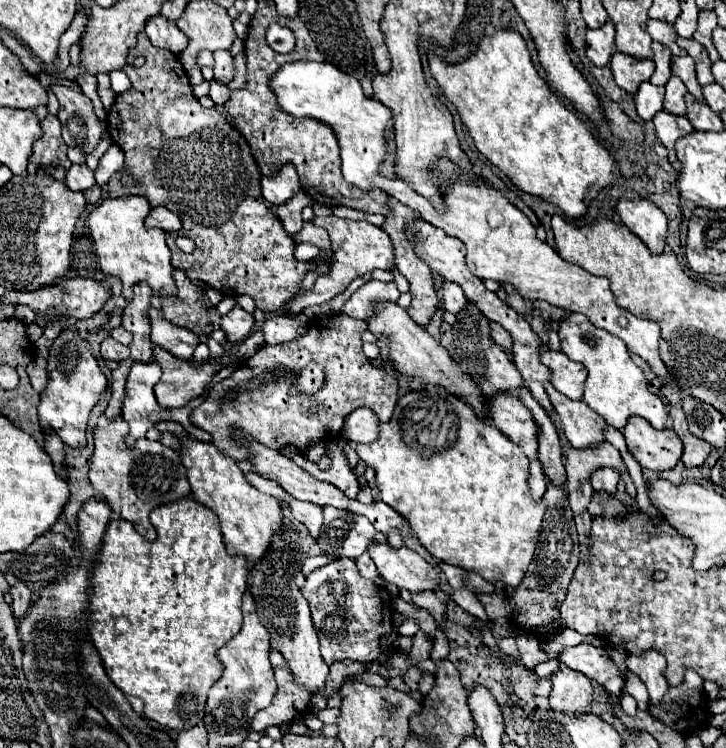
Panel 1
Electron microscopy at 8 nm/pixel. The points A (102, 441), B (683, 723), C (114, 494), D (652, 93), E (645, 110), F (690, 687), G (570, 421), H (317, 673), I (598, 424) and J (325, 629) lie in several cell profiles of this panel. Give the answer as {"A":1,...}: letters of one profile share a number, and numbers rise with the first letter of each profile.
{"A":1,"B":2,"C":1,"D":3,"E":3,"F":2,"G":4,"H":5,"I":4,"J":6}

